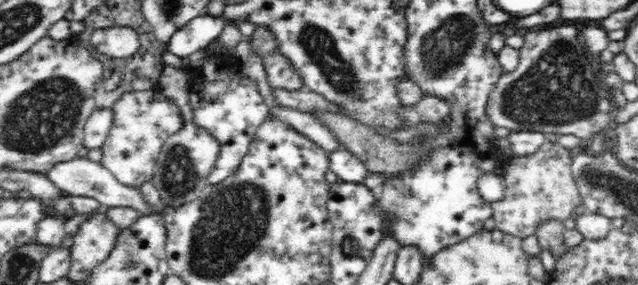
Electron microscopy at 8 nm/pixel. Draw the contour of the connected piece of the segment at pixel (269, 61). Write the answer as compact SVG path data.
M275 49L273 52L265 54L262 59L267 73L266 78L271 88L283 88L289 91L305 89L299 74L296 74L281 50Z

